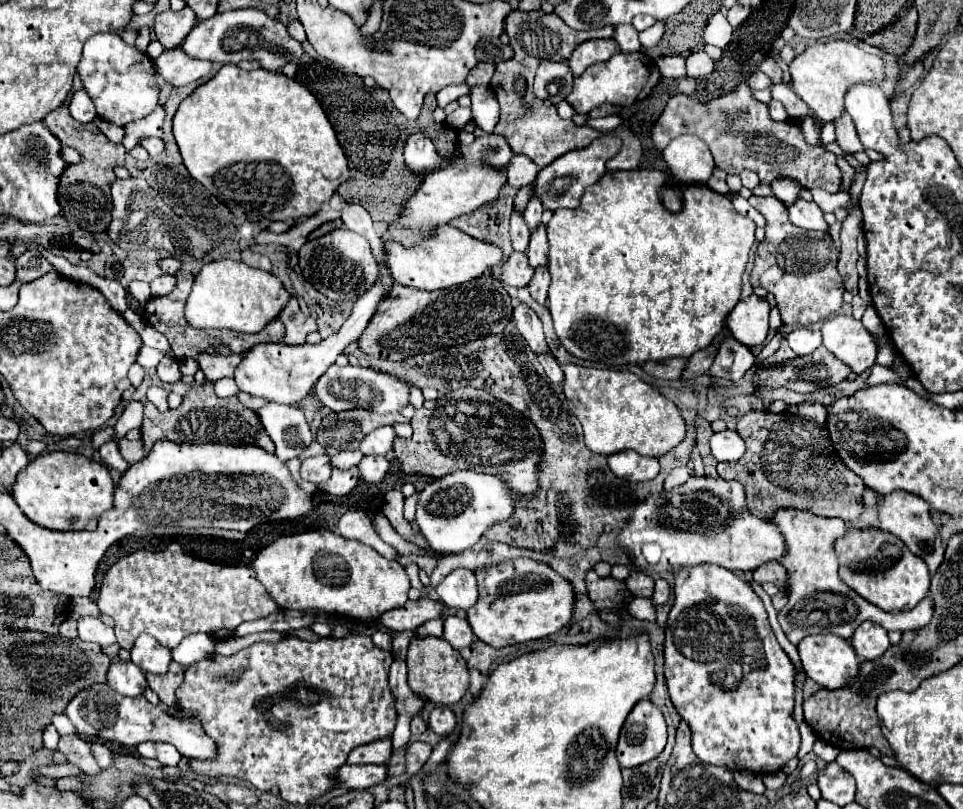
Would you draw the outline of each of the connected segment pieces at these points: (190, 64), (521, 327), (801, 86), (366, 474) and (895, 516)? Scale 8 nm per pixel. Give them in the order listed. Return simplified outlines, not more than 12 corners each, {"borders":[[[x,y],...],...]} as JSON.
{"borders":[[[181,48],[163,52],[155,68],[171,86],[207,76],[211,62]],[[517,304],[513,320],[535,354],[549,352],[541,320]],[[847,40],[815,42],[789,64],[791,88],[819,122],[843,112],[883,60]],[[363,456],[357,464],[365,482],[379,482],[387,474],[389,458]],[[887,494],[879,508],[883,530],[923,558],[931,574],[945,548],[923,498]]]}

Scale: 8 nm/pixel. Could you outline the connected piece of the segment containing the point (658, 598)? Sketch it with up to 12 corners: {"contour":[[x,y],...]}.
{"contour":[[657,578],[653,602],[665,604],[671,598],[671,586]]}

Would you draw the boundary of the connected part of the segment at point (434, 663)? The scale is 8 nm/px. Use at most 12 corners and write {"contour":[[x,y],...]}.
{"contour":[[415,636],[409,688],[455,704],[469,688],[461,654],[443,638]]}

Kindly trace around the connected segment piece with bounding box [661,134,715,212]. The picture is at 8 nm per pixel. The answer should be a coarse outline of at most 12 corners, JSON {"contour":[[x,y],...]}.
{"contour":[[681,134],[663,150],[671,184],[661,200],[681,210],[681,188],[707,182],[713,156],[695,134]]}

